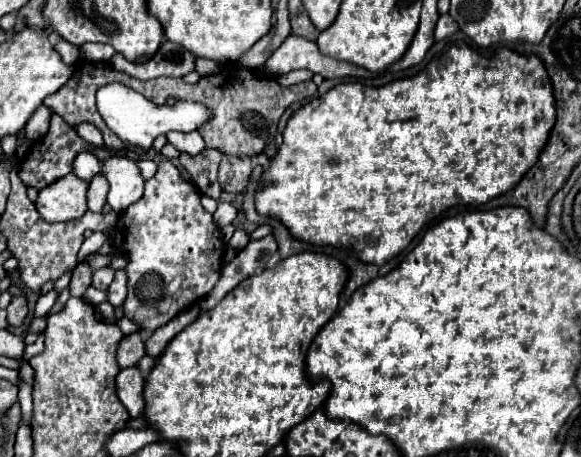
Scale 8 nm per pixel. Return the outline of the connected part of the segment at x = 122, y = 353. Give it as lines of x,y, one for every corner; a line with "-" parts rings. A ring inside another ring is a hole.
139,332
127,334
127,336
123,336
123,340
119,342
119,348
117,348
117,364
119,364
119,368
135,366
143,354
145,352
143,352
141,334

